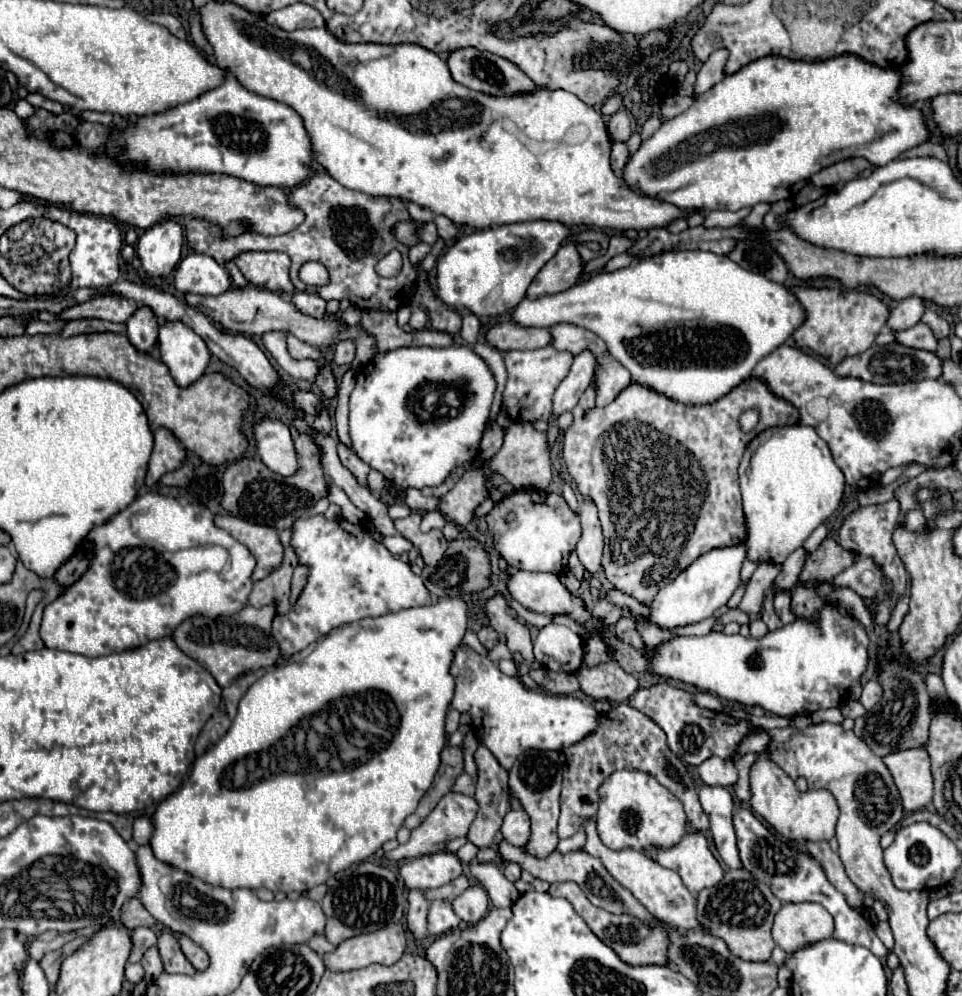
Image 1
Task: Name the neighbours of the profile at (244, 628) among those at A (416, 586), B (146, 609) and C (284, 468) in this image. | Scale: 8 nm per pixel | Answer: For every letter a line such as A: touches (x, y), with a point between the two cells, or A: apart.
A: touches (275, 637)
B: touches (208, 616)
C: apart

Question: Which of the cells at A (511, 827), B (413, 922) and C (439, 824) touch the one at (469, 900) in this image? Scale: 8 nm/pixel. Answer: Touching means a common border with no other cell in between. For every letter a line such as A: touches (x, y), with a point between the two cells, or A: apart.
A: apart
B: apart
C: apart

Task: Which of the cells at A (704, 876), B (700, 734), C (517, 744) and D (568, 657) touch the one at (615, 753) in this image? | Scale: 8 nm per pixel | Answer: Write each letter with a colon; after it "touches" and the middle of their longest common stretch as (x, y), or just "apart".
A: touches (698, 831)
B: touches (662, 731)
C: touches (585, 737)
D: apart

